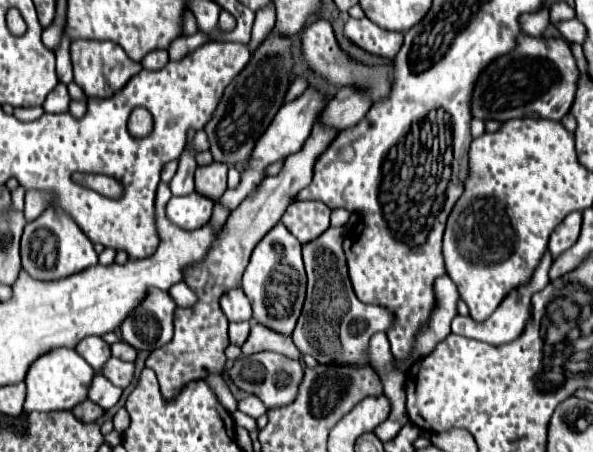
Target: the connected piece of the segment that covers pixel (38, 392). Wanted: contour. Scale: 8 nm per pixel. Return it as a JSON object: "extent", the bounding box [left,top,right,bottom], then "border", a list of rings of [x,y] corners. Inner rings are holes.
{"extent":[24,348,94,412],"border":[[[68,348],[52,350],[52,354],[44,354],[44,358],[40,358],[40,362],[34,362],[32,370],[28,370],[28,378],[26,378],[28,392],[26,392],[24,412],[72,410],[72,406],[76,406],[88,398],[92,378],[94,378],[92,366],[76,350],[68,350]]]}

